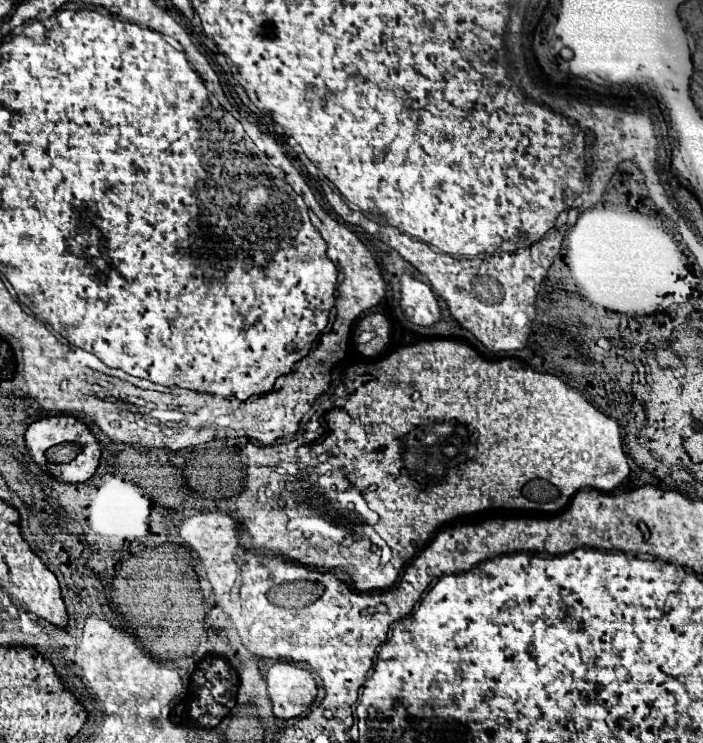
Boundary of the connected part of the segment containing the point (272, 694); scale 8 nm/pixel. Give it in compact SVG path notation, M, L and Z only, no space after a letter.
M277 662L267 672L267 694L275 718L297 718L315 702L317 686L313 676L289 662Z

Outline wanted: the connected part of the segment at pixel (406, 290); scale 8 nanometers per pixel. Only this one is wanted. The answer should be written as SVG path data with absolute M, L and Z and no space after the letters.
M409 274L401 276L401 310L407 320L419 326L431 326L439 320L439 304L431 288Z

